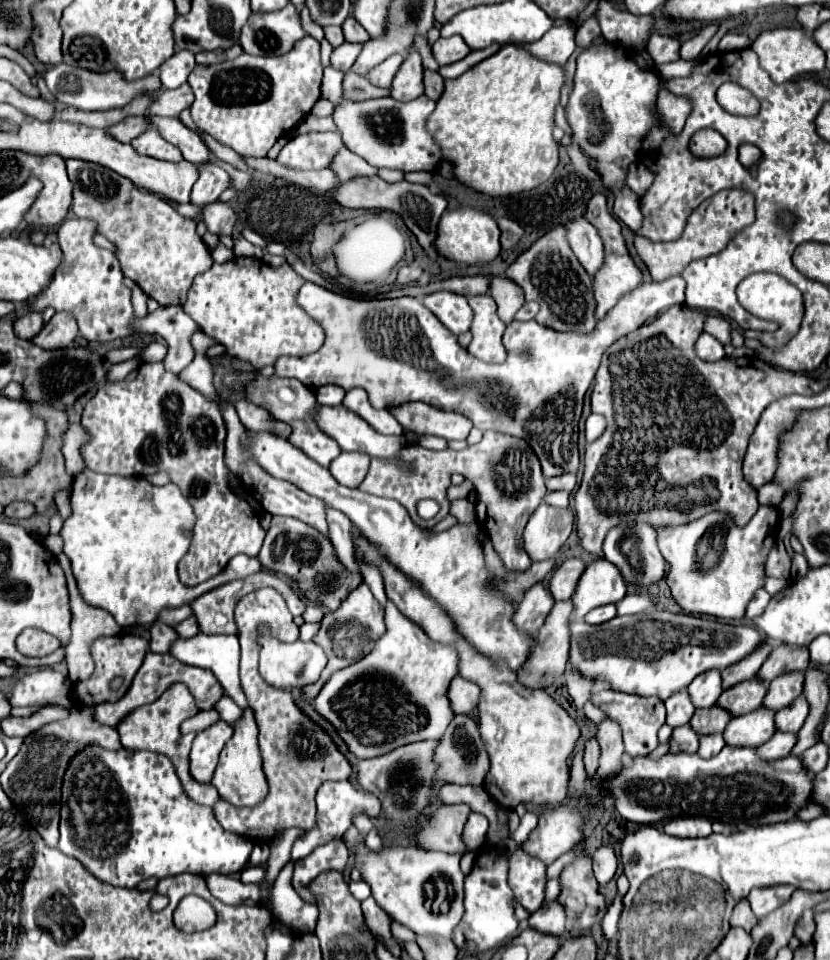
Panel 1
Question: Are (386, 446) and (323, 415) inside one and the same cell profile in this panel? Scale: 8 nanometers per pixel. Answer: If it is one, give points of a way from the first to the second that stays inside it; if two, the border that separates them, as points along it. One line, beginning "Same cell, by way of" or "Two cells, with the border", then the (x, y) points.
Same cell, by way of (352, 433)

